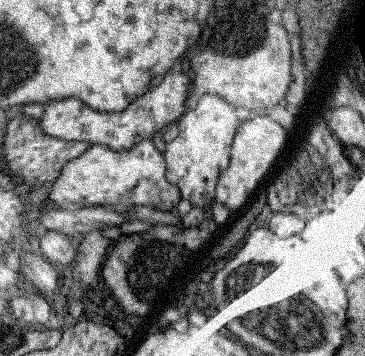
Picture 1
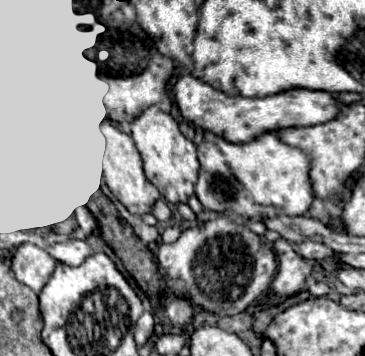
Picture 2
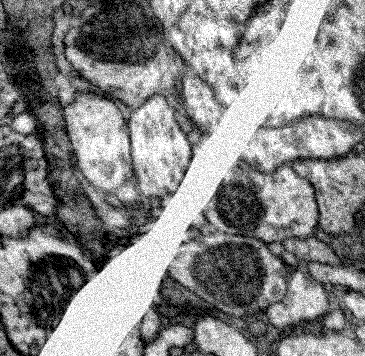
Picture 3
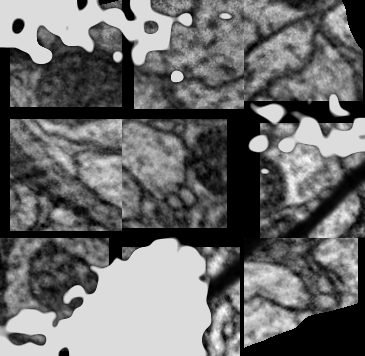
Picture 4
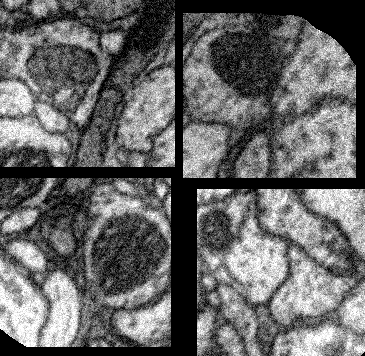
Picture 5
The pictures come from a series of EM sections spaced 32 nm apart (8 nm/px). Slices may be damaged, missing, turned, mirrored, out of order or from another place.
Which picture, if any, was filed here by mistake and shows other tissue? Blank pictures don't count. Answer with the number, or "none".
none

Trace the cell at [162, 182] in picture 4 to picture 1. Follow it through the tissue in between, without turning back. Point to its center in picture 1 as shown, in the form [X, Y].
[193, 162]

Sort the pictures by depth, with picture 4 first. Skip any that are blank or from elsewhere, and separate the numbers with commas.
4, 3, 5, 2, 1

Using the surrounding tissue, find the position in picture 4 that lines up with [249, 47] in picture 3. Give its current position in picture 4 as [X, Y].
[211, 30]

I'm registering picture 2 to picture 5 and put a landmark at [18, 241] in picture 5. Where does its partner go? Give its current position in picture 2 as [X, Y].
[155, 343]

